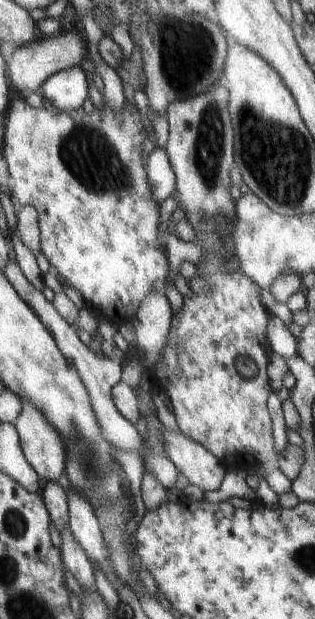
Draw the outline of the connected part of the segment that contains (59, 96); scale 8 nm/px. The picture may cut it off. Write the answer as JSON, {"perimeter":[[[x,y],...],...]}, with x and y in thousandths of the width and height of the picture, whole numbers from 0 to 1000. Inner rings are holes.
{"perimeter":[[[257,107],[178,116],[133,136],[130,142],[140,155],[184,178],[260,176],[267,163],[283,155],[279,129],[267,108]]]}

